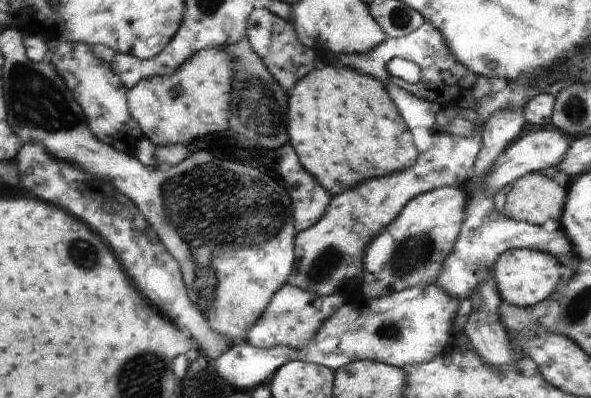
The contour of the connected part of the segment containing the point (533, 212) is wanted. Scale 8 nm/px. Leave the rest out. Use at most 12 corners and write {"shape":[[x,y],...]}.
{"shape":[[543,174],[514,182],[504,212],[542,225],[563,215],[567,186]]}

